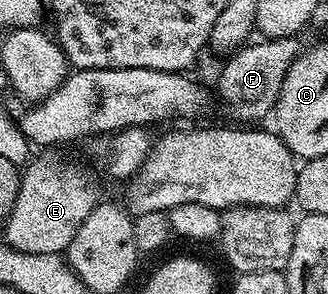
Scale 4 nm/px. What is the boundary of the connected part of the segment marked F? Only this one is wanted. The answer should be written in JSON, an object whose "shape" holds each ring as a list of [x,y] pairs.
{"shape":[[[263,38],[262,43],[247,42],[225,60],[222,72],[218,75],[218,95],[231,115],[231,120],[242,125],[250,125],[253,119],[262,119],[273,112],[276,101],[280,97],[280,85],[284,85],[284,77],[288,77],[288,69],[292,61],[300,53],[299,40]]]}

